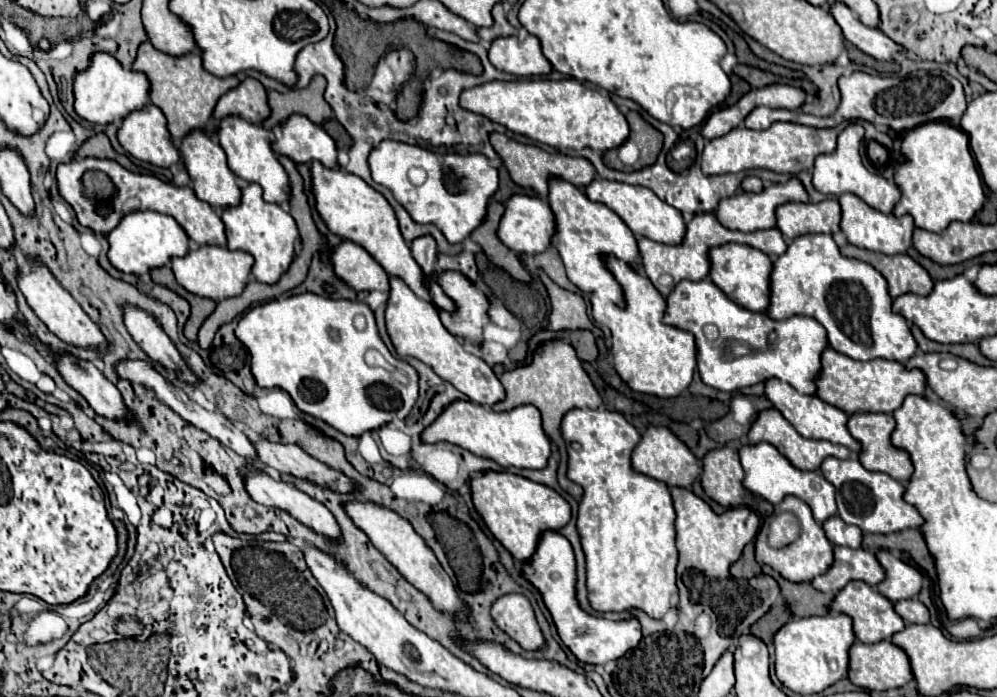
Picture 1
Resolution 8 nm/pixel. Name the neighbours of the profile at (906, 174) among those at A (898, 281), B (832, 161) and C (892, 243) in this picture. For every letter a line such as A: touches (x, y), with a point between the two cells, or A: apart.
A: apart
B: touches (899, 197)
C: touches (906, 214)

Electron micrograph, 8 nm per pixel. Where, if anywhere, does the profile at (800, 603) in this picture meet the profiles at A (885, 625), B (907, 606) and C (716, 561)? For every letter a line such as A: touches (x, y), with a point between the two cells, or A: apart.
A: touches (830, 602)
B: apart
C: touches (779, 587)

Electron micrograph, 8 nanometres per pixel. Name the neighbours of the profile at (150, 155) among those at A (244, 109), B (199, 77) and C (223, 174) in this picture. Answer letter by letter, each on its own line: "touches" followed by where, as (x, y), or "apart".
A: apart
B: touches (166, 121)
C: touches (179, 152)

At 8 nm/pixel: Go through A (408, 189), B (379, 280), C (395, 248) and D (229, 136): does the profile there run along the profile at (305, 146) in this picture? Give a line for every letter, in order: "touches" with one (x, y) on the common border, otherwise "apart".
A: apart
B: apart
C: touches (322, 164)
D: touches (272, 148)

